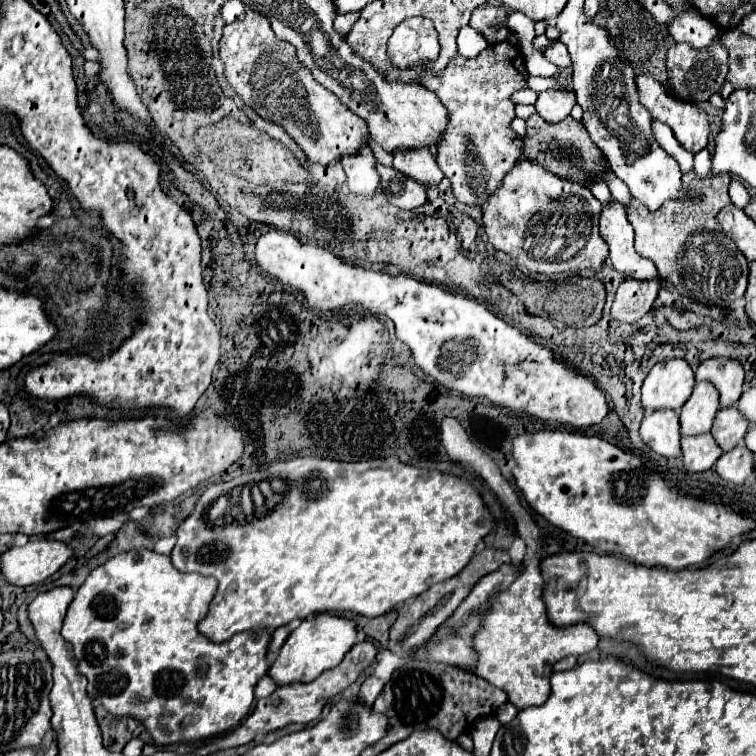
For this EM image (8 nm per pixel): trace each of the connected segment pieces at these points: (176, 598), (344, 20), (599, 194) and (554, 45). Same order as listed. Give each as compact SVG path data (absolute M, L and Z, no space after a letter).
M149 549L119 553L97 567L77 589L61 631L75 649L79 673L89 681L89 697L97 699L103 693L103 707L111 711L111 715L139 719L157 745L177 741L195 743L227 733L239 725L251 709L257 681L269 669L267 647L271 631L253 629L249 633L237 633L223 643L213 643L209 637L201 635L197 623L207 615L215 591L217 581L213 577L181 573L173 567L169 555L159 555Z
M347 13L347 15L337 15L337 19L335 19L335 29L345 37L349 31L351 31L351 27L353 27L353 23L359 19L359 13Z
M601 179L587 181L587 189L591 189L591 191L593 191L593 195L595 195L603 205L611 201L611 193L609 193L609 189L607 189L605 181L601 181Z
M553 40L550 47L543 53L551 63L559 67L571 67L571 58L565 45L558 40Z

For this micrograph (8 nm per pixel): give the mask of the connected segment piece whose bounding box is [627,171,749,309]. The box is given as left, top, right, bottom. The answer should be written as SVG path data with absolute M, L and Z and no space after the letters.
M695 171L683 175L683 185L691 187L691 191L703 191L703 203L663 203L655 213L647 211L643 203L637 199L631 199L627 205L627 219L635 229L635 251L651 259L659 271L659 277L675 285L675 289L693 303L705 305L705 307L719 307L719 309L729 309L729 305L743 297L743 291L747 289L747 275L749 275L749 265L747 259L743 259L743 253L735 247L735 243L723 235L721 225L717 223L717 213L731 203L729 199L729 175L727 173L709 173L707 177L699 177Z

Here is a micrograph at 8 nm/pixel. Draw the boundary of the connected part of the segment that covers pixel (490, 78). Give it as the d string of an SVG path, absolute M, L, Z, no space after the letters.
M507 41L489 45L473 59L455 53L455 57L447 63L447 67L441 73L427 71L425 75L419 75L419 83L431 89L439 97L439 101L447 107L449 113L447 131L443 133L443 139L437 143L437 163L443 175L451 179L453 193L461 203L483 205L499 187L503 175L523 155L523 141L511 129L511 121L515 119L515 103L511 101L511 95L527 87L527 77L529 71L525 67L525 57L521 49L515 43L507 43Z

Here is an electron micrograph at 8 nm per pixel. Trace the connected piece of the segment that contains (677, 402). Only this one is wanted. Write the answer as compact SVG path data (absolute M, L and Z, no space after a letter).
M685 359L659 361L651 367L647 379L643 381L643 407L645 411L679 411L681 405L691 397L693 385L695 373Z

